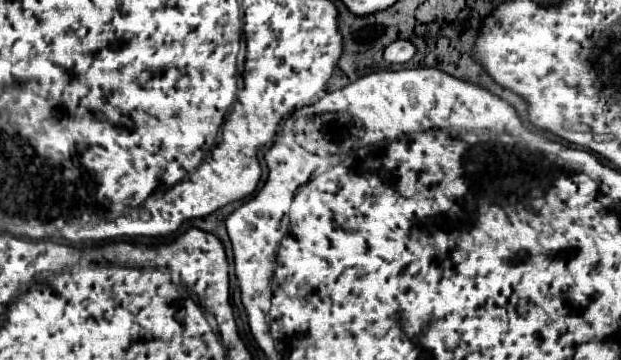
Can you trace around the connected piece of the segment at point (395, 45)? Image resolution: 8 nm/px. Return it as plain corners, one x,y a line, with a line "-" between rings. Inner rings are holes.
396,40
390,46
386,46
384,60
392,64
404,64
414,56
414,52
416,52
414,44
410,44
408,40

